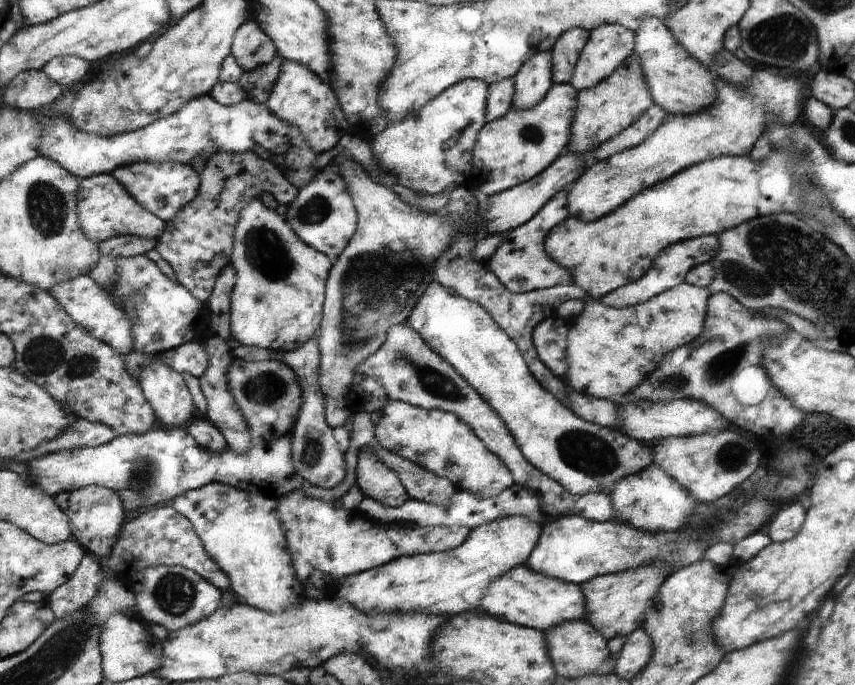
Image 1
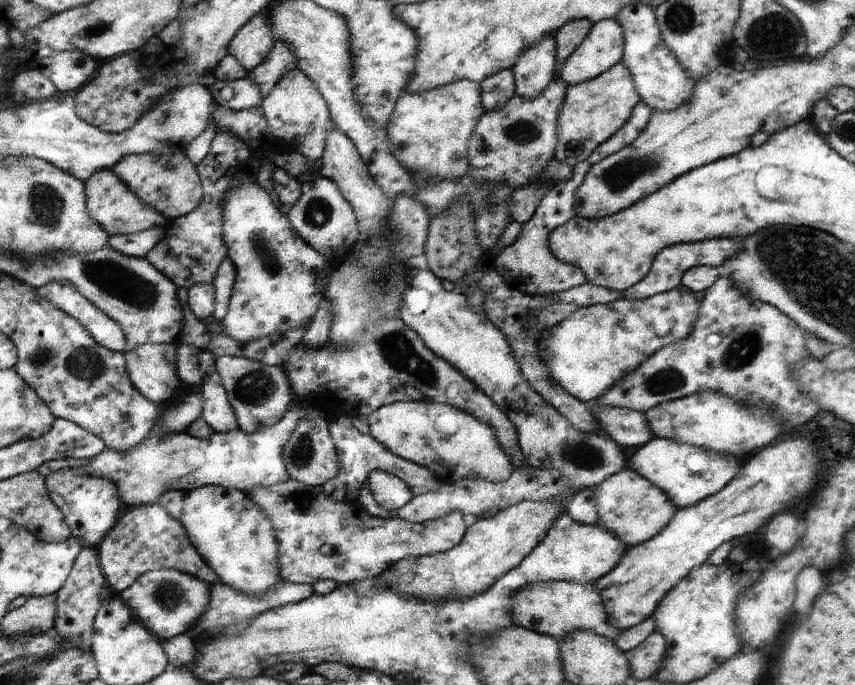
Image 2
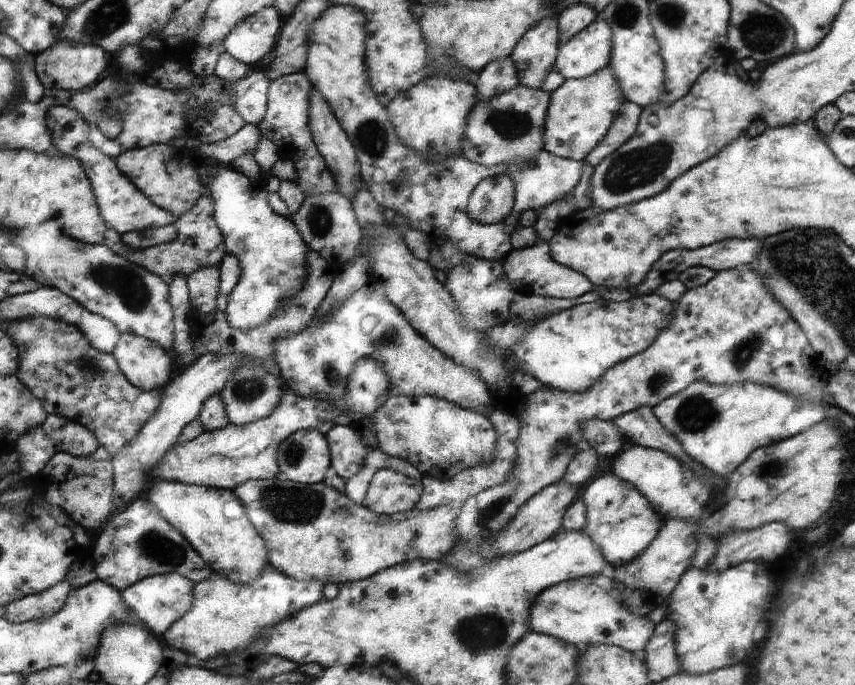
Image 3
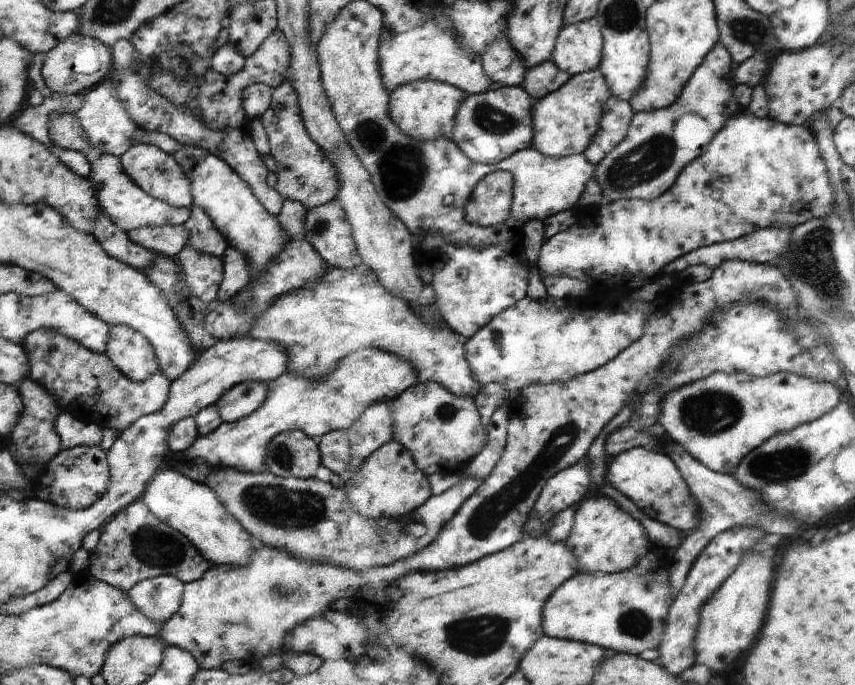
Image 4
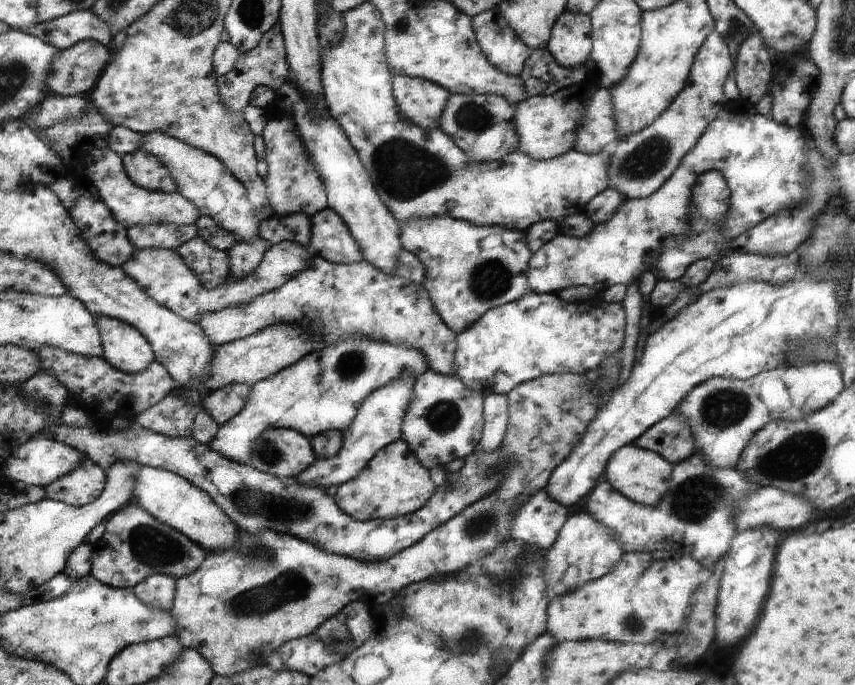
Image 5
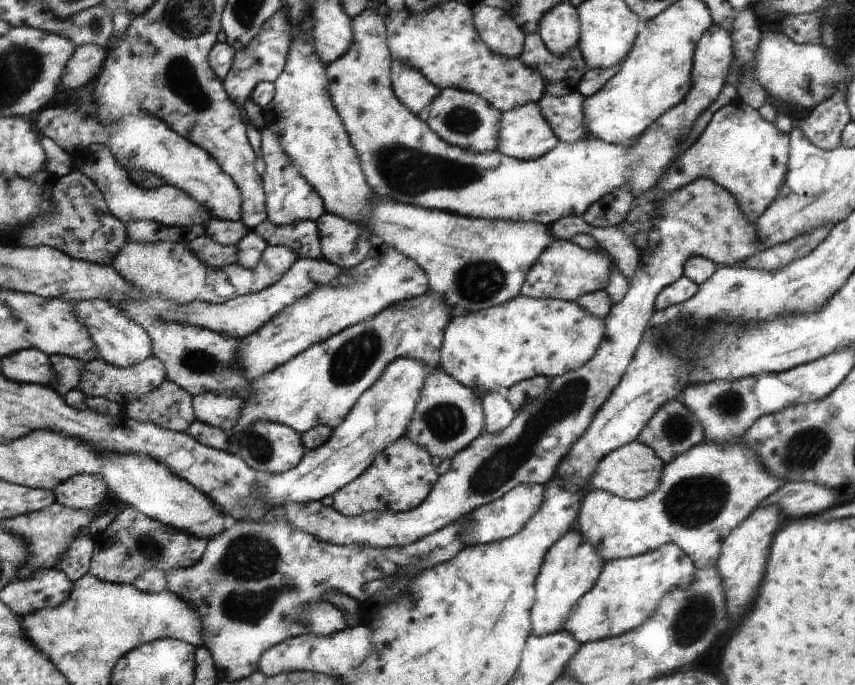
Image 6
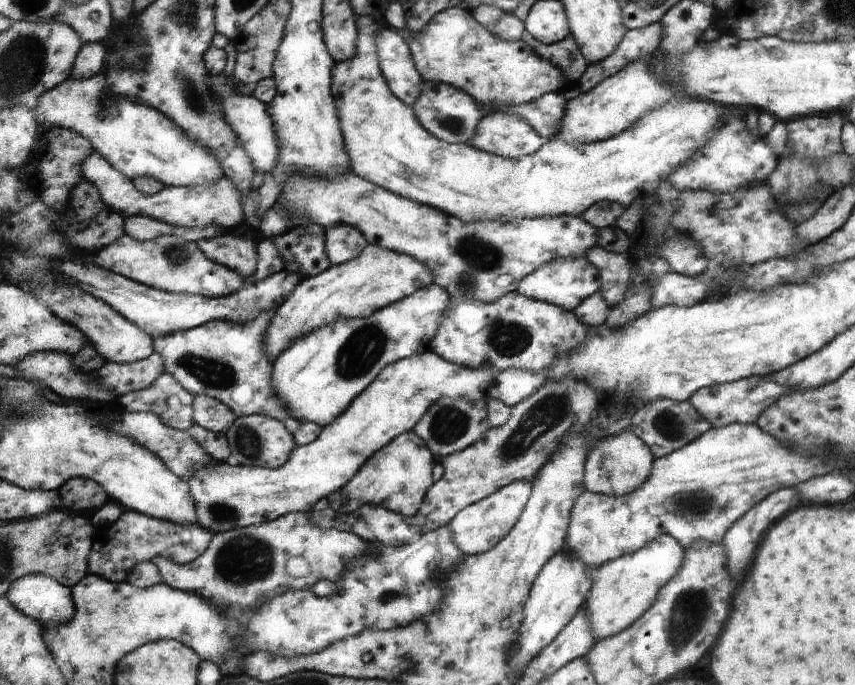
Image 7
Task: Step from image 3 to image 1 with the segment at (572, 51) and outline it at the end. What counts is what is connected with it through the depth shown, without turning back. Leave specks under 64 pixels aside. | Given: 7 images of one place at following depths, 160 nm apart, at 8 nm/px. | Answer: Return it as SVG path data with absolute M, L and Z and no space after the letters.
M617 23L601 25L598 29L590 31L589 42L578 58L572 81L569 83L577 91L590 89L605 81L614 73L614 70L633 55L634 33L628 27Z

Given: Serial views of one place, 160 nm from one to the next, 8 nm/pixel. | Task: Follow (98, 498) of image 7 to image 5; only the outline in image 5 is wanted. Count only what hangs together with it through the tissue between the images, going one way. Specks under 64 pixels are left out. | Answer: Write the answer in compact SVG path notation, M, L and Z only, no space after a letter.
M85 453L80 465L45 489L48 499L73 507L81 507L96 501L104 492L106 484L108 484L107 474L104 474L102 467Z

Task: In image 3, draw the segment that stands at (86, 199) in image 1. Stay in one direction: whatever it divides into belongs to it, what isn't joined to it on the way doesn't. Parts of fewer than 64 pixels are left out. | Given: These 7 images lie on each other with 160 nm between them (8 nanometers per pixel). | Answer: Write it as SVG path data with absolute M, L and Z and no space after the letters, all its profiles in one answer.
M65 104L53 106L50 123L54 130L56 146L62 151L62 155L78 159L88 173L96 192L97 205L108 228L121 235L132 231L162 228L177 220L172 213L159 207L143 191L138 190L136 184L117 167L115 159L108 158L108 155L93 145L89 139L89 123L76 109Z

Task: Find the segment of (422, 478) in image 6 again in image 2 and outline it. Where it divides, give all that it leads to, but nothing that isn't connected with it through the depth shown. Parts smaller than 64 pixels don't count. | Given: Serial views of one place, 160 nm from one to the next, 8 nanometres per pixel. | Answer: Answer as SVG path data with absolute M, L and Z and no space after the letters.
M373 470L366 482L371 494L377 501L386 507L387 511L395 511L404 508L413 500L413 489L397 475L386 471Z

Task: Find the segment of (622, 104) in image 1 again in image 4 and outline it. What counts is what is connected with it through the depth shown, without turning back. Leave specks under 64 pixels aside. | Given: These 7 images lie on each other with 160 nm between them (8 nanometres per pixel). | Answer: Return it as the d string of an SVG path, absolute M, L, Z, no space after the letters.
M600 69L571 76L558 90L534 101L532 147L547 157L584 154L598 132L603 104L611 96L610 86Z

